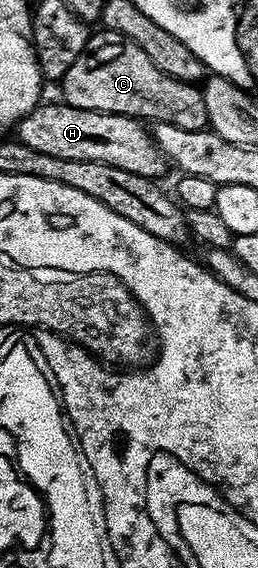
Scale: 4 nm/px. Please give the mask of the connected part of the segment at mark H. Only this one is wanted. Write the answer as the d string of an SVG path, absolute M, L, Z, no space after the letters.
M64 101L58 103L39 102L38 106L18 122L16 138L19 143L48 153L48 157L64 157L72 161L100 161L116 169L128 169L140 177L155 181L168 168L168 160L158 146L147 124L131 115L109 115L92 109L76 109Z

